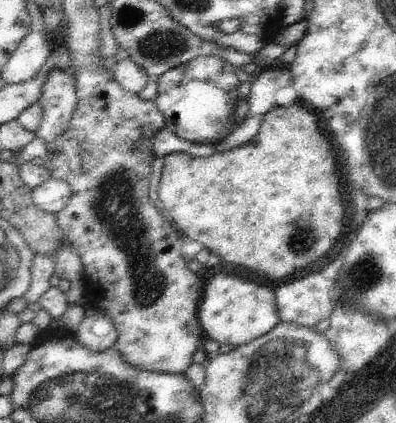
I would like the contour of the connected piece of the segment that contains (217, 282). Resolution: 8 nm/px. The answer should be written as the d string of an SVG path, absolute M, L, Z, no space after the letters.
M211 271L205 288L205 299L201 302L201 325L208 339L238 348L267 335L281 322L275 287L261 285L257 281L245 281L243 277L222 271Z

